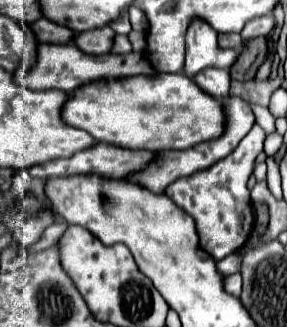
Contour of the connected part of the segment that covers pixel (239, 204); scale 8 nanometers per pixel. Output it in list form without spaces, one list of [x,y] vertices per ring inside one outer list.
[[[253,125],[253,129],[241,139],[235,151],[227,155],[227,159],[213,163],[207,171],[197,171],[191,177],[183,177],[171,183],[165,191],[165,195],[173,203],[177,203],[183,211],[187,211],[195,219],[201,247],[207,253],[211,253],[215,261],[239,251],[253,231],[255,217],[253,217],[253,205],[251,205],[247,181],[255,167],[255,157],[263,151],[265,137],[267,137],[265,131],[259,125]]]

